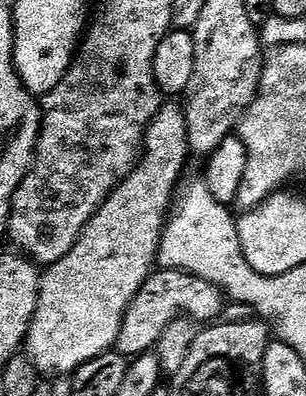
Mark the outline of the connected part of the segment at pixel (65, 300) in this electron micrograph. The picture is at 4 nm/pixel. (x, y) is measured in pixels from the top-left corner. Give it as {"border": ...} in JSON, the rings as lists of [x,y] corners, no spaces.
{"border":[[[165,103],[159,109],[159,114],[147,125],[143,148],[135,170],[108,195],[105,203],[101,203],[101,207],[81,231],[79,241],[71,248],[69,255],[62,257],[56,265],[46,266],[42,274],[39,282],[39,306],[31,320],[25,342],[26,354],[40,374],[71,375],[76,369],[89,363],[89,359],[97,359],[97,355],[112,352],[127,308],[156,268],[163,230],[167,228],[169,214],[177,197],[175,184],[183,177],[187,157],[192,156],[187,115],[182,104]]]}

